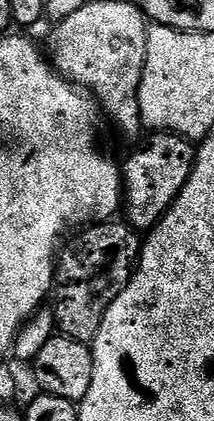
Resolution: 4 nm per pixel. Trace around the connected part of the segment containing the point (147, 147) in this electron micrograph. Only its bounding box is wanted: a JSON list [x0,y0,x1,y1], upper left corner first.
[122,132,197,232]

